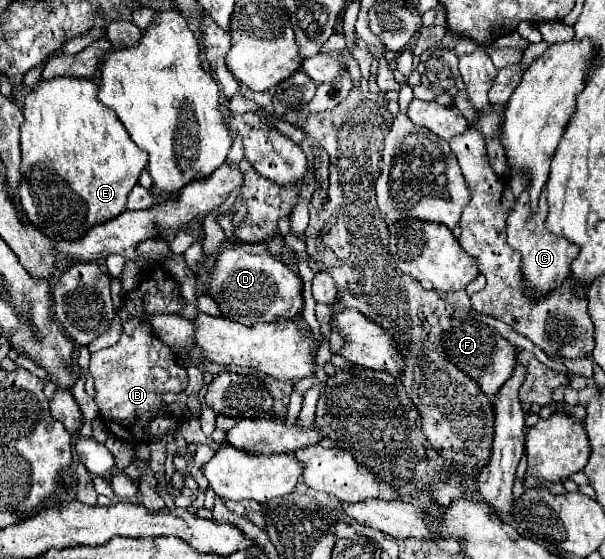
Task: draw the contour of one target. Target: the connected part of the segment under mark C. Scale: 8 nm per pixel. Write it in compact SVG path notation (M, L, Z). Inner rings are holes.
M524 190L512 214L508 216L508 244L522 252L522 272L524 272L524 286L532 290L534 296L544 296L556 286L560 286L570 276L570 264L578 256L578 246L568 242L562 236L554 236L546 230L546 216L548 216L548 204L544 196L538 202L538 210L530 210L530 194Z

